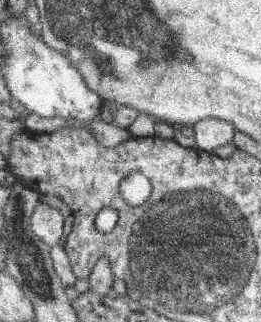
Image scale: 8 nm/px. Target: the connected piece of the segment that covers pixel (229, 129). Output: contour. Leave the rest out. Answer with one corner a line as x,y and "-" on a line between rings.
204,118
192,125
196,147
203,151
213,151
215,148
235,142
237,128
235,124
219,118

